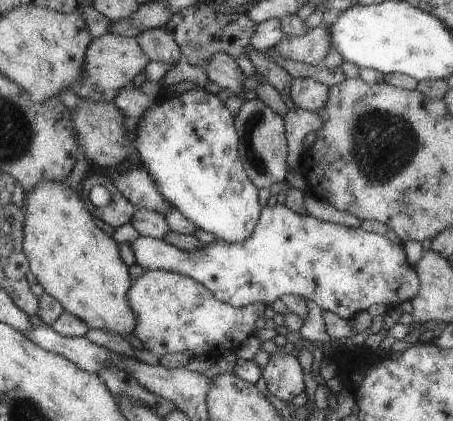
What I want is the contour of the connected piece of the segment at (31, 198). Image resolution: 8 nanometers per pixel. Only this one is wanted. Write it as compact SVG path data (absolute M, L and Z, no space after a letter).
M43 180L30 192L24 194L24 237L23 250L28 258L28 268L35 276L44 292L58 301L62 309L77 316L90 329L113 331L121 337L132 333L136 325L136 315L126 304L125 293L131 280L128 265L121 261L118 245L112 237L95 226L93 216L88 212L78 191L63 184L63 181Z

